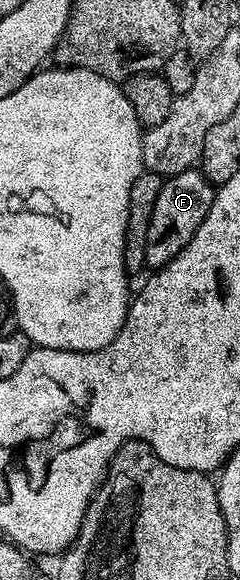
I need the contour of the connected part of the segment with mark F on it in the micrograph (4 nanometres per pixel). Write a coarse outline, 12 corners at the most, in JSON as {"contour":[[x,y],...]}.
{"contour":[[192,167],[166,178],[145,235],[144,266],[168,265],[213,207]]}

